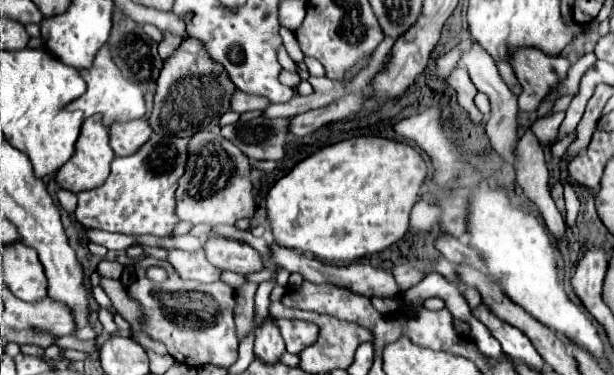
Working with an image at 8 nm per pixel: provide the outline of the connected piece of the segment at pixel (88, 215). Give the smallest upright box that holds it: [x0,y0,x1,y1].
[74,134,188,236]

